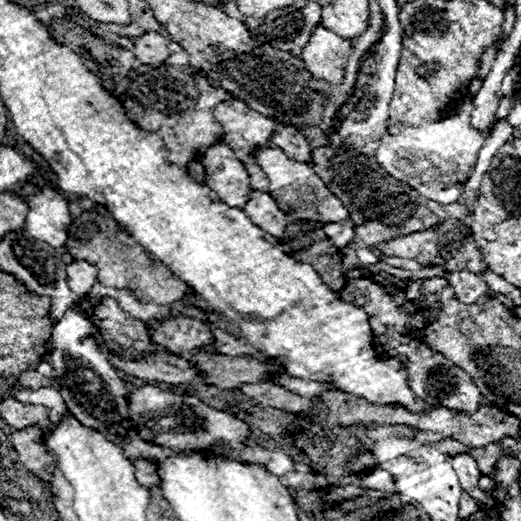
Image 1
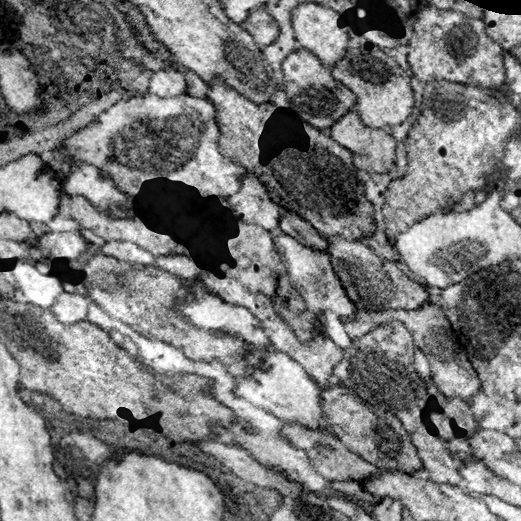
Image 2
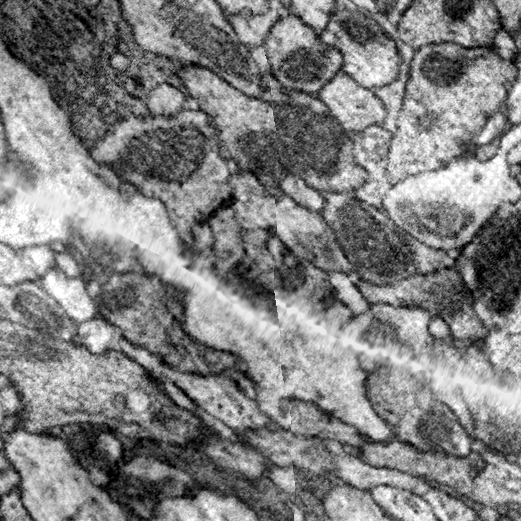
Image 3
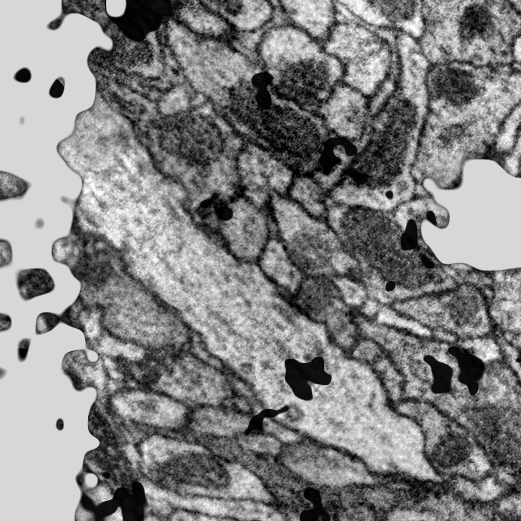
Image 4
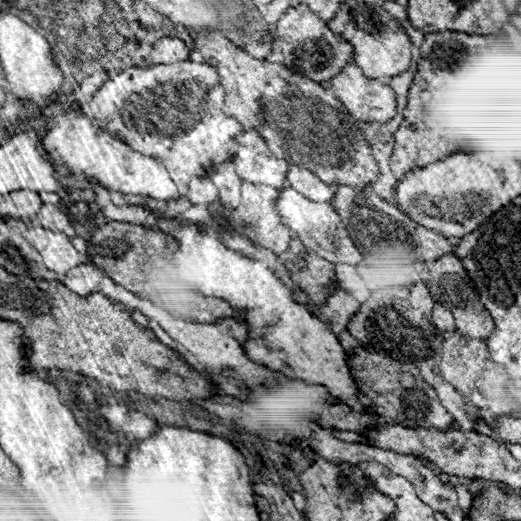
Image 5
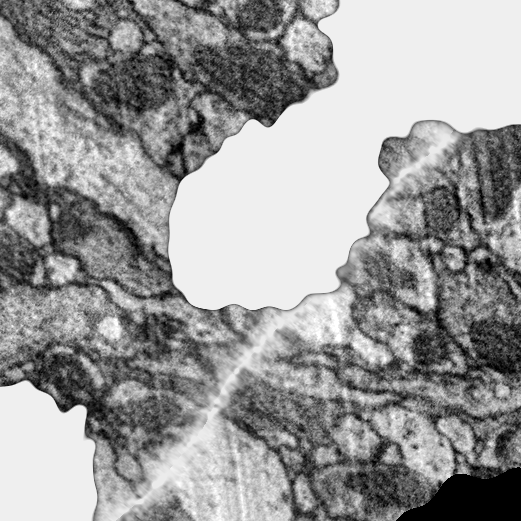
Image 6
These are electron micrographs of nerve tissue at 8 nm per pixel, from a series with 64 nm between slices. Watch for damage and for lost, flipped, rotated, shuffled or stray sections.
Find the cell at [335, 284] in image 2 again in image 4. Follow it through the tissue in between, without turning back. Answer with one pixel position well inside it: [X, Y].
[318, 250]

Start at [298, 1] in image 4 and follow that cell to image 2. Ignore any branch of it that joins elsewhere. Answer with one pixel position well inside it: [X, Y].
[319, 29]

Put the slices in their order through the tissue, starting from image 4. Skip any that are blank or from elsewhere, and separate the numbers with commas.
4, 1, 6, 3, 5, 2

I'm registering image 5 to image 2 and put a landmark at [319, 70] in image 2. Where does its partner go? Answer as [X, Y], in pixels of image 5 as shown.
[322, 26]

